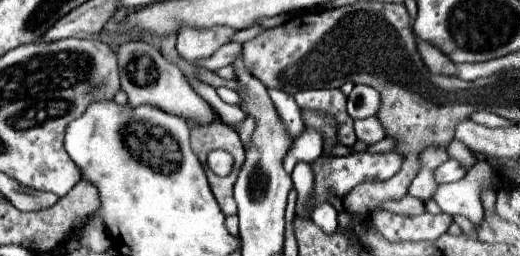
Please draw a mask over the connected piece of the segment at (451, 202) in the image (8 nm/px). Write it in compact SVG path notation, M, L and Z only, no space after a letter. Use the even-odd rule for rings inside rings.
M476 162L462 180L452 184L440 184L434 200L442 208L442 212L450 216L464 216L478 228L484 216L480 194L488 188L494 188L496 180L498 174L488 162Z

